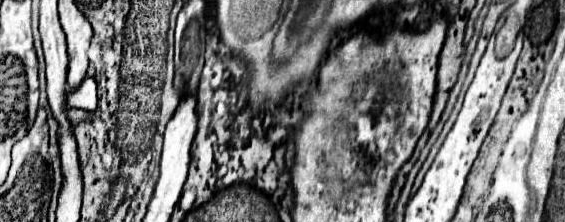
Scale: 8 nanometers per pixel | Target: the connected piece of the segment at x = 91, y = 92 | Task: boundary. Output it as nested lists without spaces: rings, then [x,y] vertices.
[[[85,78],[81,88],[77,92],[69,94],[71,108],[83,108],[83,110],[95,110],[97,108],[97,82],[95,78]]]

